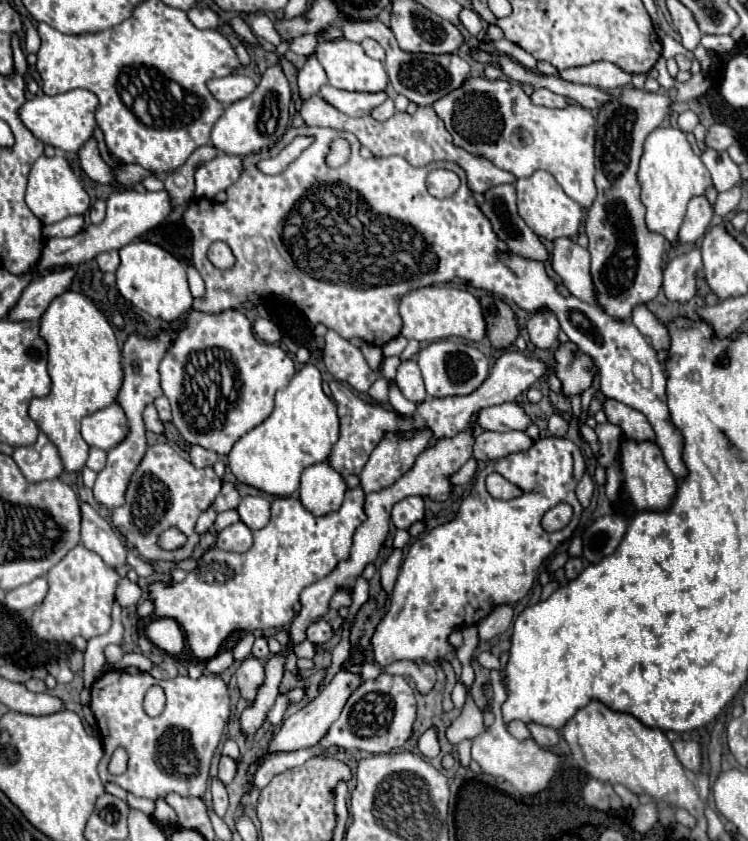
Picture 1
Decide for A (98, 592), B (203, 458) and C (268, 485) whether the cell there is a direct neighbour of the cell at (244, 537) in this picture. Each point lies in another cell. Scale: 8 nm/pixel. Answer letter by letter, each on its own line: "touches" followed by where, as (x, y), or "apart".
A: apart
B: apart
C: apart

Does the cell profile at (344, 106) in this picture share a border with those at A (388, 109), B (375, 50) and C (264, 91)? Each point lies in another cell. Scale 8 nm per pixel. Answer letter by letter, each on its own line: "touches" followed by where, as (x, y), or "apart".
A: touches (378, 105)
B: apart
C: apart

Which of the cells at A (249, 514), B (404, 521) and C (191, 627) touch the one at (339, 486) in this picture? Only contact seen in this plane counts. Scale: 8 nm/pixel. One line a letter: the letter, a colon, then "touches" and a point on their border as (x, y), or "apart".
A: apart
B: apart
C: touches (321, 514)

